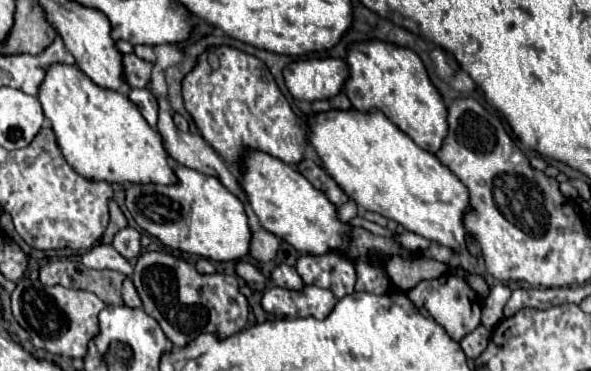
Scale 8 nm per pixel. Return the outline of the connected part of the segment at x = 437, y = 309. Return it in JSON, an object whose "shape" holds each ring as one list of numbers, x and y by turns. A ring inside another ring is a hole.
{"shape":[[445,273,435,281,425,281,425,283,417,285,417,289,411,291,411,301,415,301,417,307,425,307,431,313,431,317,435,321,439,321,439,325,443,325,447,329,447,335,455,341,461,341,475,327,481,325,481,303,479,303,479,299,471,293,469,285,453,273]]}

